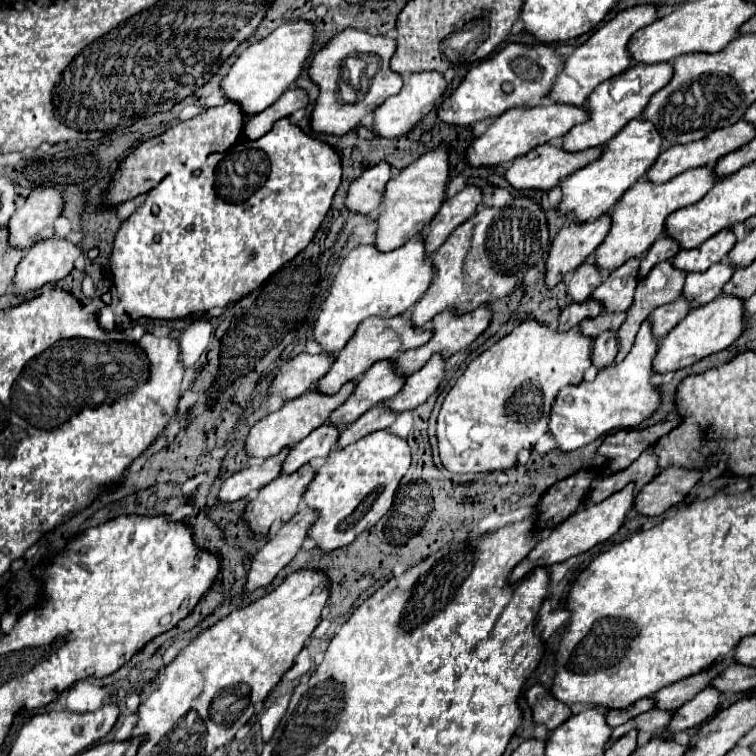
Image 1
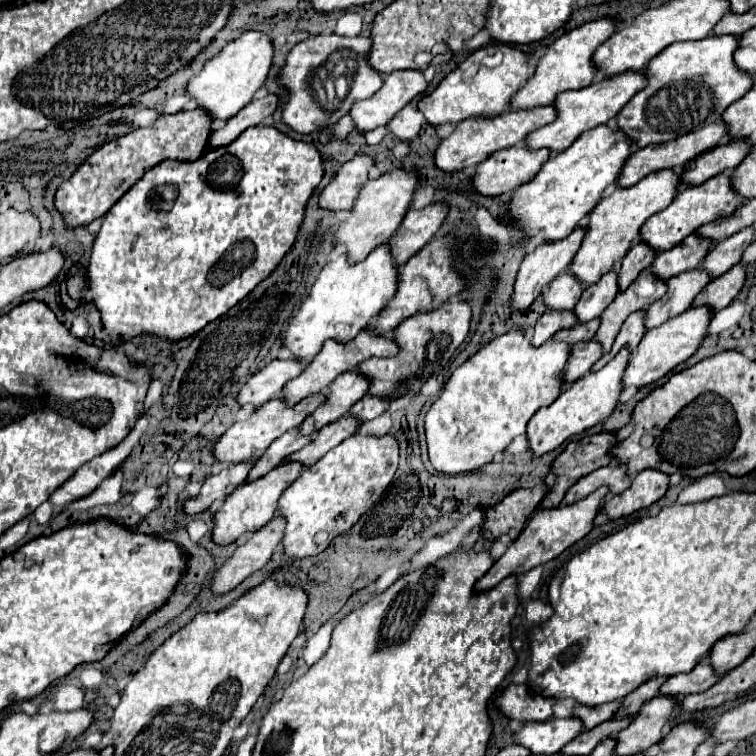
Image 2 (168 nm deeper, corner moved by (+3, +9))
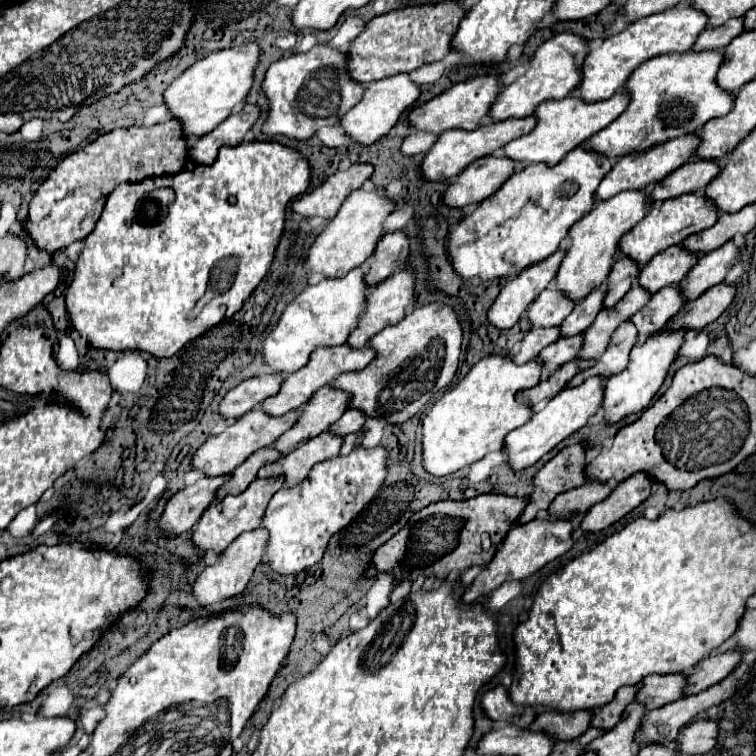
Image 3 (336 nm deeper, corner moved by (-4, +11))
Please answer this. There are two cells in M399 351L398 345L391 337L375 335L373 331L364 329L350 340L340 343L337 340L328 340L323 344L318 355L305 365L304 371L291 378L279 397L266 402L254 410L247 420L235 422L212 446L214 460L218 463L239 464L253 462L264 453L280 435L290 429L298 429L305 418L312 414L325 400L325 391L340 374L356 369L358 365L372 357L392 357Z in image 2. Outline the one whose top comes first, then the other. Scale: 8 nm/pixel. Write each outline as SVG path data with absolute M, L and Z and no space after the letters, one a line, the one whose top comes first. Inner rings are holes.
M367 329L360 331L350 342L340 343L337 340L328 340L323 344L318 355L305 365L304 371L296 378L291 378L284 385L284 389L280 392L279 397L286 405L294 406L294 404L298 404L307 396L318 393L324 394L328 386L340 374L356 369L360 363L368 360L368 358L392 357L397 354L397 351L399 351L398 345L391 337L378 336L373 331Z
M318 393L307 396L301 402L298 402L298 404L294 404L294 406L286 405L281 397L266 402L263 406L256 408L253 412L254 414L247 420L236 421L220 438L214 441L214 445L212 446L214 460L218 463L230 462L232 465L256 461L276 438L290 429L298 429L305 418L309 414L312 414L318 406L323 404L324 400L325 395Z

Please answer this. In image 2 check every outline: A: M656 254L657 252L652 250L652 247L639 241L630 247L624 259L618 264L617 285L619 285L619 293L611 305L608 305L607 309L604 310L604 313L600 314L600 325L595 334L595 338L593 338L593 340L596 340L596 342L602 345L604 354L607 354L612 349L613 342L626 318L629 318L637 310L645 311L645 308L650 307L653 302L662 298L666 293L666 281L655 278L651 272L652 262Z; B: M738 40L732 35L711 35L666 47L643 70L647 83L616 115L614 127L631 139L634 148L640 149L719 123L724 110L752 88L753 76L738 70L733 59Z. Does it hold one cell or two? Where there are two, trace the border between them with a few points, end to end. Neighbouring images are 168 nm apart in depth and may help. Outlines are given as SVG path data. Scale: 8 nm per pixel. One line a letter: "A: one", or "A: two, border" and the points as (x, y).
A: two, border (650, 269), (644, 269), (626, 289), (619, 292)
B: one

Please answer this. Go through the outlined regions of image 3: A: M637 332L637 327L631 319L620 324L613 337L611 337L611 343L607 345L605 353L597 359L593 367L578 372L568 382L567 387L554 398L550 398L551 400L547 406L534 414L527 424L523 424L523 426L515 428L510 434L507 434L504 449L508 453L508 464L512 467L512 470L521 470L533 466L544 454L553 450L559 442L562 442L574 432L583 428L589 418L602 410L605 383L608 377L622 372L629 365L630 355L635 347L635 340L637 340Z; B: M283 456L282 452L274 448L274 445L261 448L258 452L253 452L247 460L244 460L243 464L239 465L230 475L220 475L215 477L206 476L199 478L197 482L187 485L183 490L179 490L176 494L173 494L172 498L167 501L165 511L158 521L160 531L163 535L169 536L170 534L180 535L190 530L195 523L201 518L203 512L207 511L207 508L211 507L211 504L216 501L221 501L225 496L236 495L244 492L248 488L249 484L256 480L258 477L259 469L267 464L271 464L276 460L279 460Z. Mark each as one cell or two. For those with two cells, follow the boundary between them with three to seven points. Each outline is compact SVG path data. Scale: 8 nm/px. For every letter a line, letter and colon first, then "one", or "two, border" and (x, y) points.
A: two, border (607, 377), (600, 374), (593, 375), (577, 385), (567, 387)
B: two, border (230, 474), (230, 477), (217, 490), (217, 500)

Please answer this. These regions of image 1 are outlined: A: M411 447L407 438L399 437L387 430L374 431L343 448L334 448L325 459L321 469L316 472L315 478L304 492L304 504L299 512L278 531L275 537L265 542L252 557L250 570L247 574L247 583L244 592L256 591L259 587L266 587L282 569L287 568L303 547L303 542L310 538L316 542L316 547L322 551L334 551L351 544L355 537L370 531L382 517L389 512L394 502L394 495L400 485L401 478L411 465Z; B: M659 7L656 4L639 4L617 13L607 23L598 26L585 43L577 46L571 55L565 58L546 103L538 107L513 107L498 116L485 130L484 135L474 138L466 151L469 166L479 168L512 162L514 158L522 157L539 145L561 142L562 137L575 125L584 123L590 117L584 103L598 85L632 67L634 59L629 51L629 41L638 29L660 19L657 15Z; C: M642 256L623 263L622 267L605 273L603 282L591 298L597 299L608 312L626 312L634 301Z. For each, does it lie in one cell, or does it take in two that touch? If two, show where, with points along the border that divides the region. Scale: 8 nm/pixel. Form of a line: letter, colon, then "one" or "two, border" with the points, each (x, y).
A: two, border (303, 505), (309, 506), (316, 512), (316, 517), (307, 530), (308, 537)
B: two, border (547, 101), (565, 103), (583, 106)
C: one

